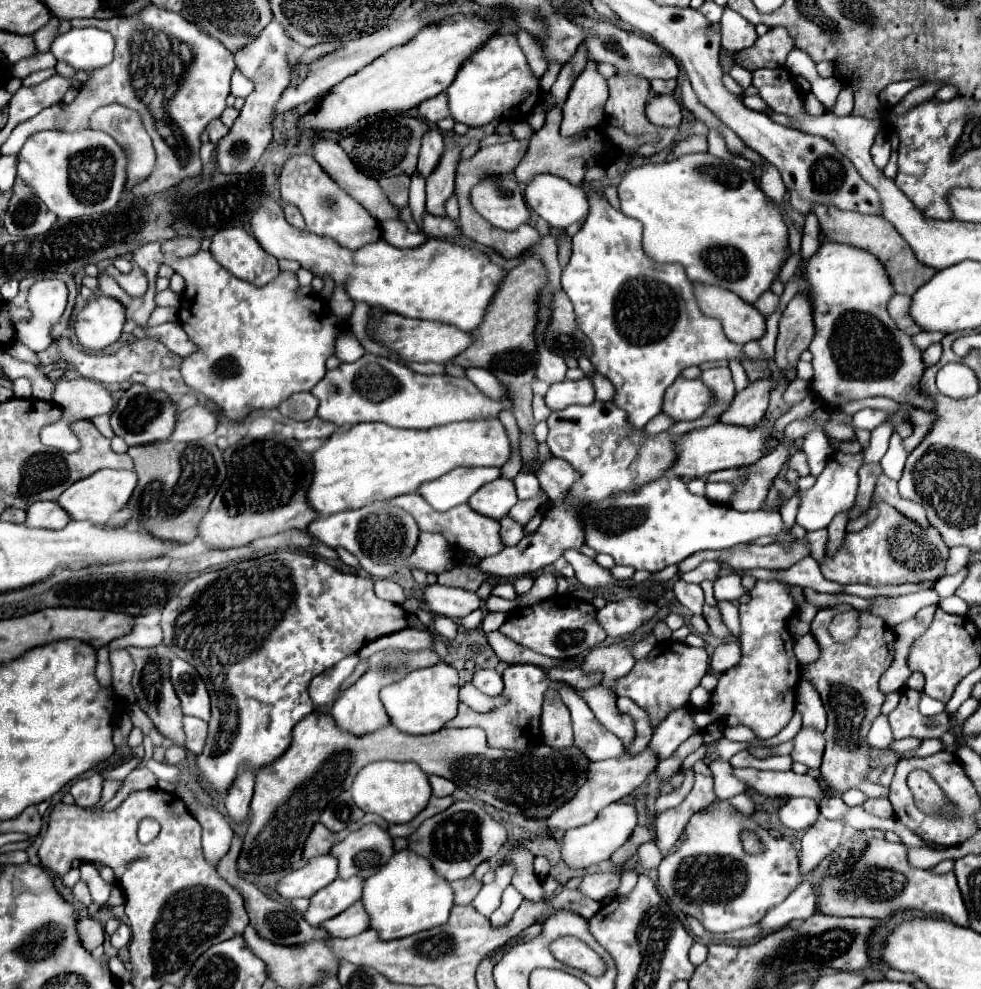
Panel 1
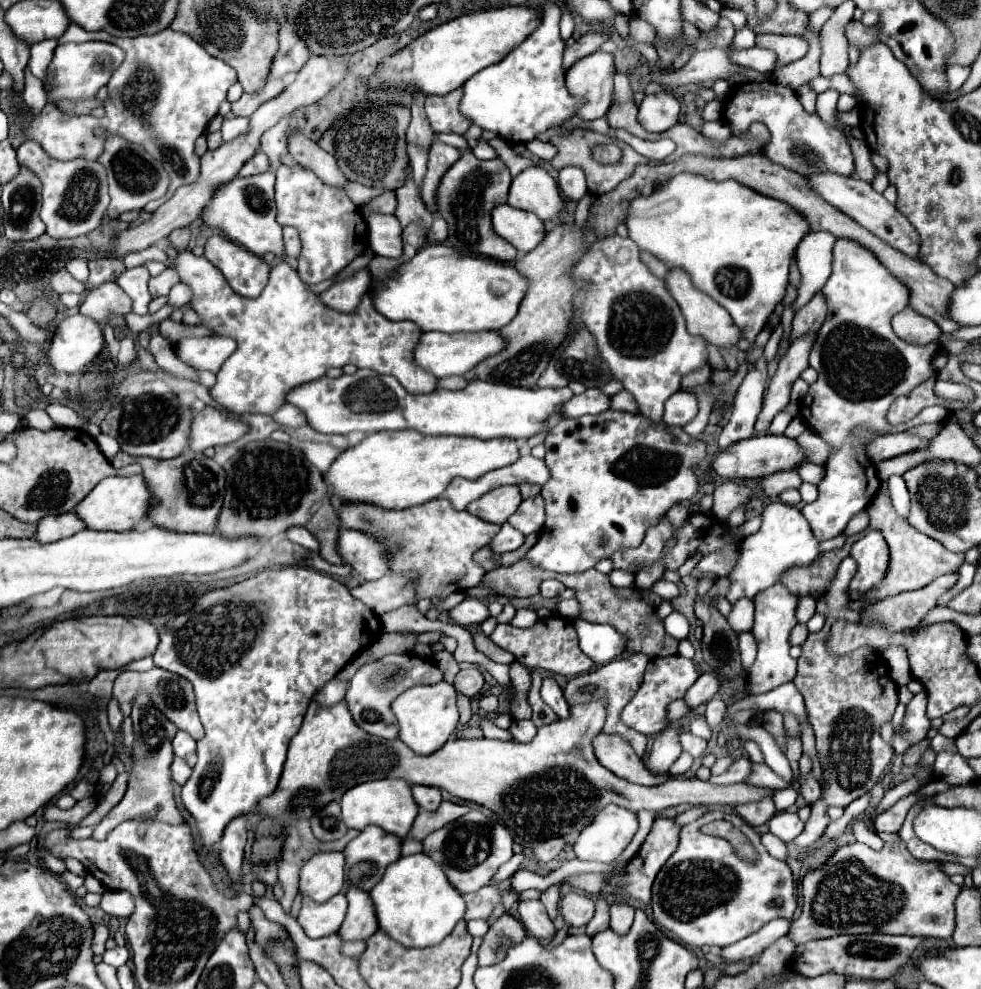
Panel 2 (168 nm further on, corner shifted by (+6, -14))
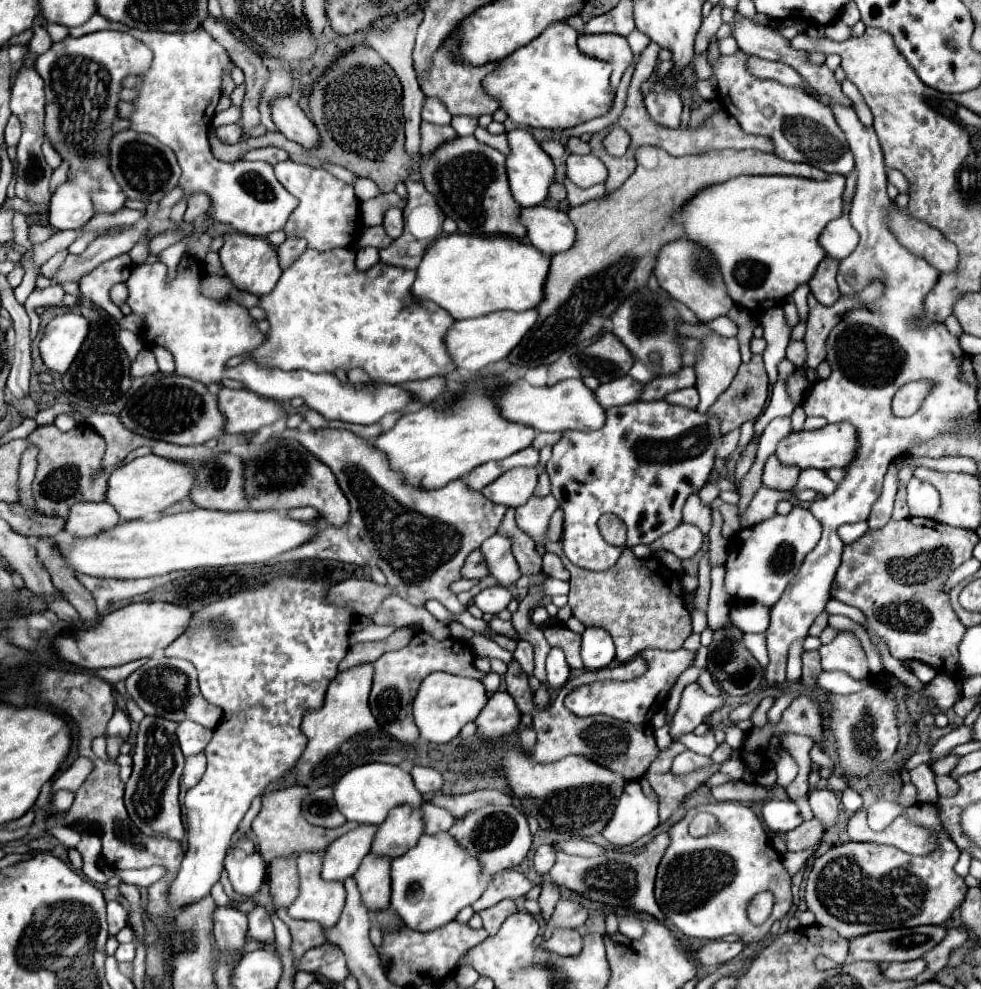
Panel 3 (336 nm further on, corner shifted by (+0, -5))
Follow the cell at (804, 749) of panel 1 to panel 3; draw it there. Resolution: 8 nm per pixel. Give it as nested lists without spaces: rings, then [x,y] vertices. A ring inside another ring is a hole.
[[[811,789],[809,791],[809,805],[817,819],[823,821],[825,829],[835,825],[839,813],[839,799],[829,789]]]

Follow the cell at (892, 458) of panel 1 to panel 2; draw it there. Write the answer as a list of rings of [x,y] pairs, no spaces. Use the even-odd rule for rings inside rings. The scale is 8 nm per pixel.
[[[891,476],[887,480],[887,486],[889,486],[889,492],[891,492],[891,500],[893,500],[893,508],[897,510],[897,514],[901,518],[907,520],[909,516],[909,506],[911,506],[911,496],[909,496],[909,490],[903,482],[901,476]]]

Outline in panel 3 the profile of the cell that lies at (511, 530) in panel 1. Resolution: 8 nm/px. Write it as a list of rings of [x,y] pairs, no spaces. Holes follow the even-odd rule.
[[[475,549],[463,565],[463,577],[465,579],[481,579],[487,575],[489,575],[489,569],[487,569],[487,563],[483,559],[483,553],[481,553],[481,549]]]

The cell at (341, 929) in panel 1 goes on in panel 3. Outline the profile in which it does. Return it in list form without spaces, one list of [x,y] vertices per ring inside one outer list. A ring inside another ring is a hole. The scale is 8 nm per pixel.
[[[365,857],[357,873],[353,875],[353,879],[357,881],[357,889],[361,893],[361,901],[371,913],[389,907],[389,893],[391,893],[389,863],[391,859],[371,861],[371,857]]]

